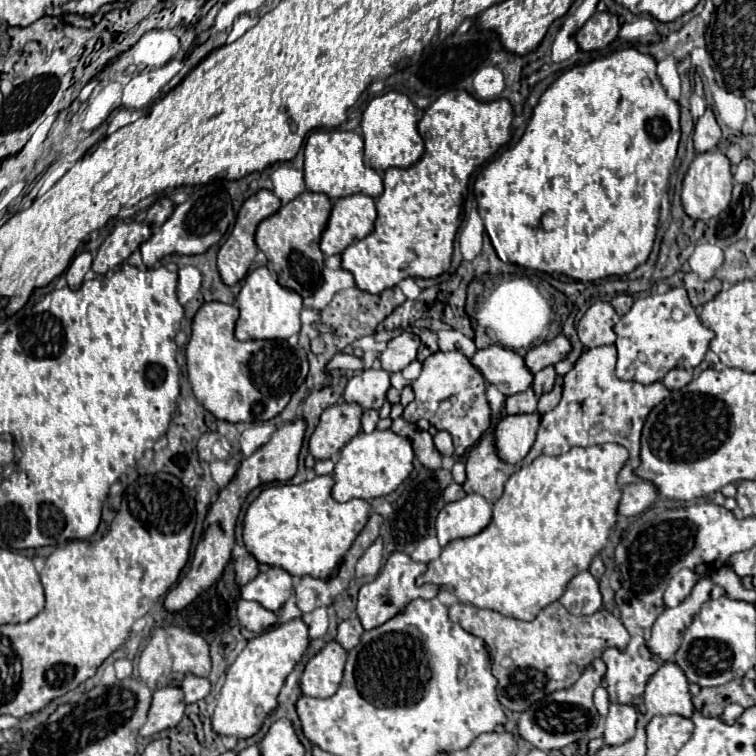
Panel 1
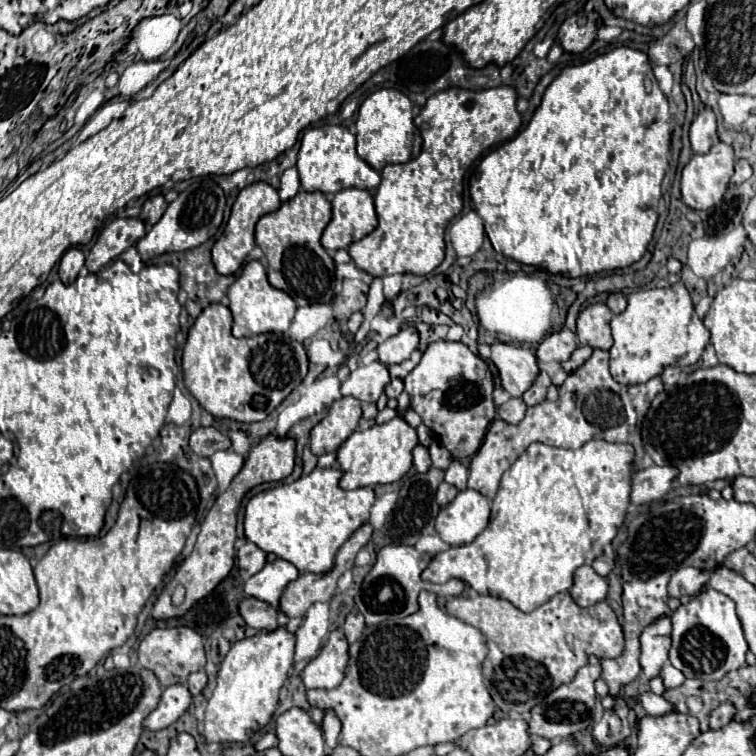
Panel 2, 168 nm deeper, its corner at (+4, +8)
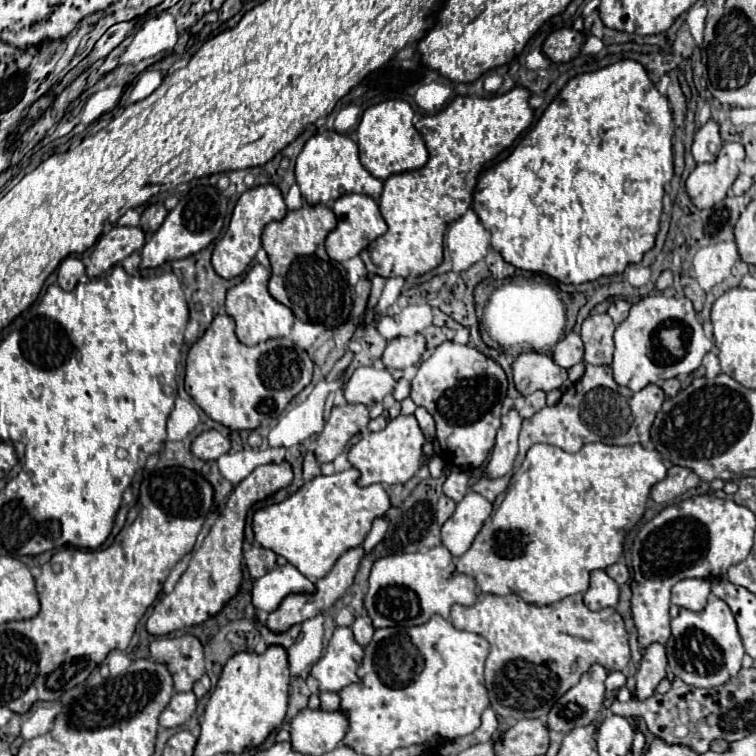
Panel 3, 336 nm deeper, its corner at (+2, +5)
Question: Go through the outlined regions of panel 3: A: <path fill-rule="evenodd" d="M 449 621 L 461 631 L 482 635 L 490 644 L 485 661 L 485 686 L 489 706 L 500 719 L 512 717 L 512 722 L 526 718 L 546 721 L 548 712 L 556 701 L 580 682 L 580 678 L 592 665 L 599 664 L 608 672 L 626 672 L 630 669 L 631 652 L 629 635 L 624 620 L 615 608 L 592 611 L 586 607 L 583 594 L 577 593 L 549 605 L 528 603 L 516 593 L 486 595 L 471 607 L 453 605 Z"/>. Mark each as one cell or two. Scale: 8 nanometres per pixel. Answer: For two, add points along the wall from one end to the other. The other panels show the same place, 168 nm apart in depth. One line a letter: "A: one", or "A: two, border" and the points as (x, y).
A: one

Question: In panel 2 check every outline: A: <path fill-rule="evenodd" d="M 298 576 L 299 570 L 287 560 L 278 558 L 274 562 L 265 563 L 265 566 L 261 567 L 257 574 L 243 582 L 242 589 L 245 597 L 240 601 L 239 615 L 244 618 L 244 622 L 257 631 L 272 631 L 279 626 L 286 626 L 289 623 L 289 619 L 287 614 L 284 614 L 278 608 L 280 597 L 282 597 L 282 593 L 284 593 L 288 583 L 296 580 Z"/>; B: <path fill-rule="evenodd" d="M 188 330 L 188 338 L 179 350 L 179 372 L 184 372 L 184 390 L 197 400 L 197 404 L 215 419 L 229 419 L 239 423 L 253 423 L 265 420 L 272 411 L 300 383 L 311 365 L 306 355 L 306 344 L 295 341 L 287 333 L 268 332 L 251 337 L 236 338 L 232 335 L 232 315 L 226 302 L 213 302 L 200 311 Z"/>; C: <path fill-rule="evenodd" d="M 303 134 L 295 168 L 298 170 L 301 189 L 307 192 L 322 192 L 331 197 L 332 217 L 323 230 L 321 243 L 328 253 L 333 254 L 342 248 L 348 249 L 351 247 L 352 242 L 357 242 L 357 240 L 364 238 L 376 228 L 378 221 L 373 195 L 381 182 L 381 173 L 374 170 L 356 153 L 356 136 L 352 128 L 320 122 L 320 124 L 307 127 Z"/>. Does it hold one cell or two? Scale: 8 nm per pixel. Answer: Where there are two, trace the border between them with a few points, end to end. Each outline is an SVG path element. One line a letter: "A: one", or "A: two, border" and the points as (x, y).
A: two, border (245, 597), (258, 597), (277, 608)
B: one
C: two, border (373, 193), (369, 189), (350, 186), (340, 189), (331, 197)

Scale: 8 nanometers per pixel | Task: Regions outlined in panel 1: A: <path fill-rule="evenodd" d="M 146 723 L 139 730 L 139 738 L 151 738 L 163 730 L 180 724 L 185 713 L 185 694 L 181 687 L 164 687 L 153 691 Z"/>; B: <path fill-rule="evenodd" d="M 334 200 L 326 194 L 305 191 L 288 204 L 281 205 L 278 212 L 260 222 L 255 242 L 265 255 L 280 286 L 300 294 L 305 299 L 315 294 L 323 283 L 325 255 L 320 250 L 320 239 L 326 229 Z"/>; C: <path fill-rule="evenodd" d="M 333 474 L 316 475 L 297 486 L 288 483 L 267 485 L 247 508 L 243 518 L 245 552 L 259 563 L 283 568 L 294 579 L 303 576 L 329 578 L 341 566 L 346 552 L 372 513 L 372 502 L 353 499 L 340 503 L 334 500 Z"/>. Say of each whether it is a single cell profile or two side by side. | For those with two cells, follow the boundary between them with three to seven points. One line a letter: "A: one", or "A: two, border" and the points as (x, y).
A: one
B: one
C: one

